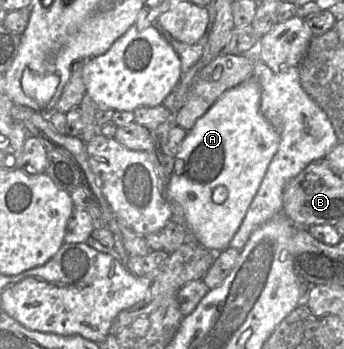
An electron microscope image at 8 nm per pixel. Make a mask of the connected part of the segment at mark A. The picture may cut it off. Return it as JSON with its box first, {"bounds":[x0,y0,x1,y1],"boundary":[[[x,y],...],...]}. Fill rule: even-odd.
{"bounds":[164,78,279,253],"boundary":[[[254,78],[226,91],[196,121],[193,128],[187,131],[179,151],[174,156],[173,172],[164,195],[169,203],[182,208],[185,228],[192,240],[214,253],[229,247],[279,147],[279,130],[261,113],[260,99],[261,87]],[[217,187],[224,187],[227,190],[227,198],[222,203],[215,203],[212,198]]]}

